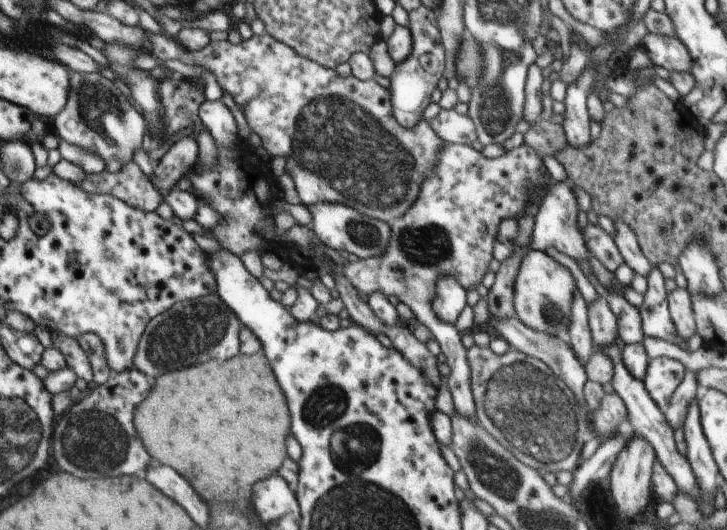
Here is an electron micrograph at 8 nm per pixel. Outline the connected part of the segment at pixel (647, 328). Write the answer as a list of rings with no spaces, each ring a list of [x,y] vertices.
[[[657,266],[649,272],[646,279],[647,291],[643,295],[643,303],[639,306],[645,336],[673,342],[687,350],[687,344],[677,340],[667,301],[668,293],[664,288],[664,277]]]

